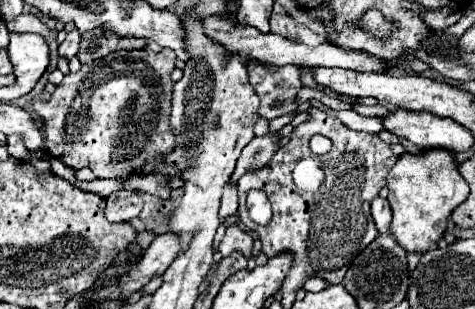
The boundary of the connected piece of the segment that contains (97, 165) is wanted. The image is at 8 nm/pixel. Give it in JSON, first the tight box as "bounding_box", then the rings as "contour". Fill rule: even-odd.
{"bounding_box":[34,48,176,180],"contour":[[[164,48],[158,54],[152,50],[112,52],[106,58],[82,66],[78,72],[70,72],[64,76],[50,100],[34,102],[34,112],[44,118],[44,150],[72,170],[90,168],[96,178],[126,180],[130,174],[140,172],[140,168],[148,164],[154,166],[154,162],[170,154],[176,144],[170,126],[170,102],[174,88],[170,74],[174,68],[176,54],[170,48]]]}

